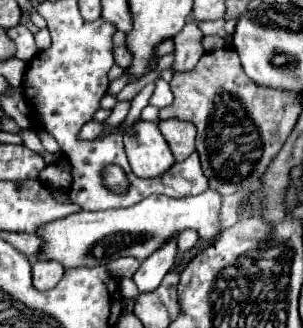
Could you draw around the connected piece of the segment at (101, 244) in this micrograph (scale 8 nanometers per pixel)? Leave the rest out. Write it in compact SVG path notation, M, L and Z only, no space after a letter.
M208 189L198 197L172 199L164 195L150 195L140 203L126 209L108 209L108 211L78 211L68 217L56 219L40 227L36 235L42 239L42 245L30 261L58 261L64 269L76 267L98 267L108 265L118 257L136 257L144 259L168 237L182 233L184 229L196 229L202 241L212 241L220 233L218 213L222 197L220 193Z

